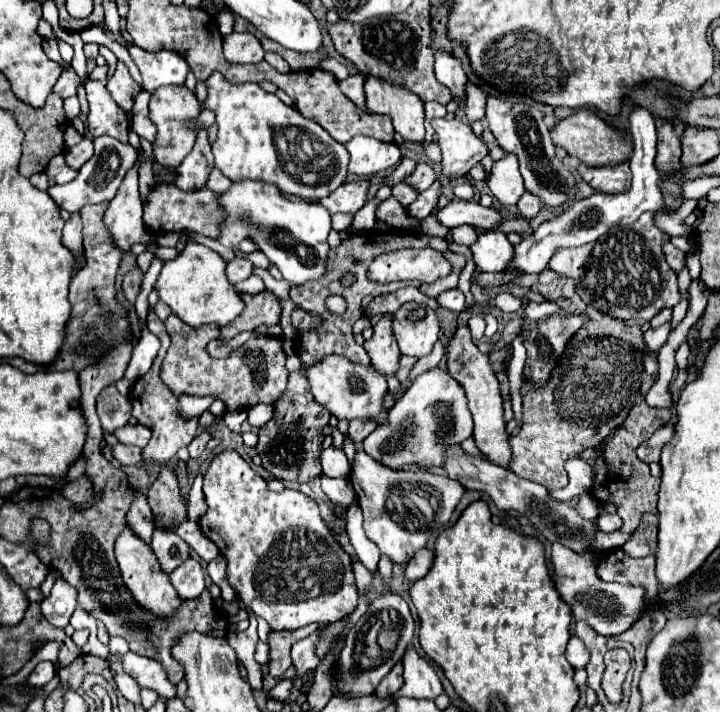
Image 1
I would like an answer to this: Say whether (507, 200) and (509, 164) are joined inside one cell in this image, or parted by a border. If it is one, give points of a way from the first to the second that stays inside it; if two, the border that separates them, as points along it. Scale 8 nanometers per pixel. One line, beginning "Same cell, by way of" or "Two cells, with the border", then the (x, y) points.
Same cell, by way of (502, 182)

